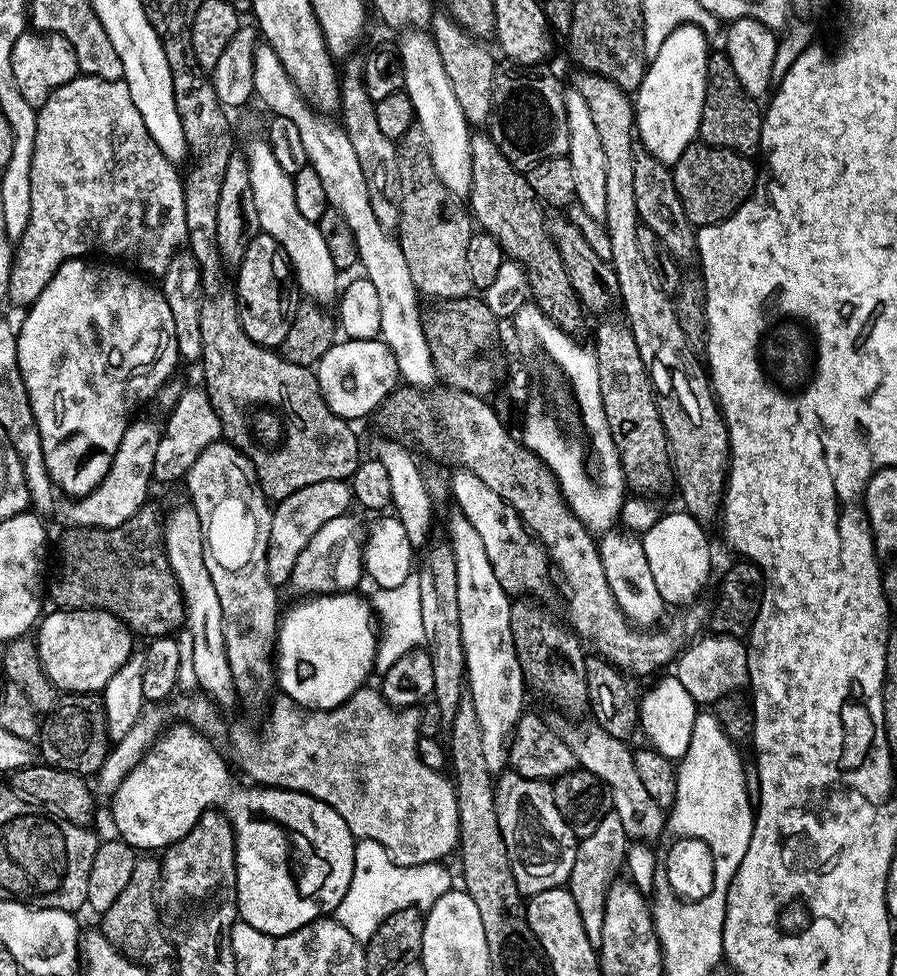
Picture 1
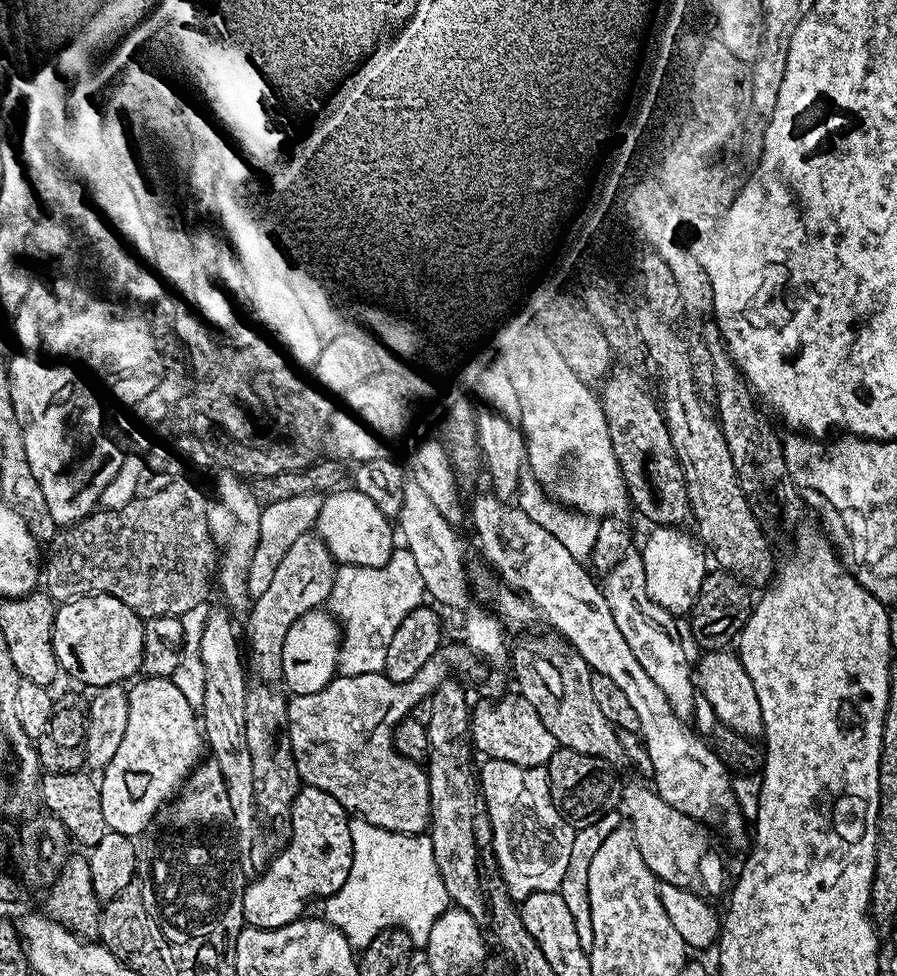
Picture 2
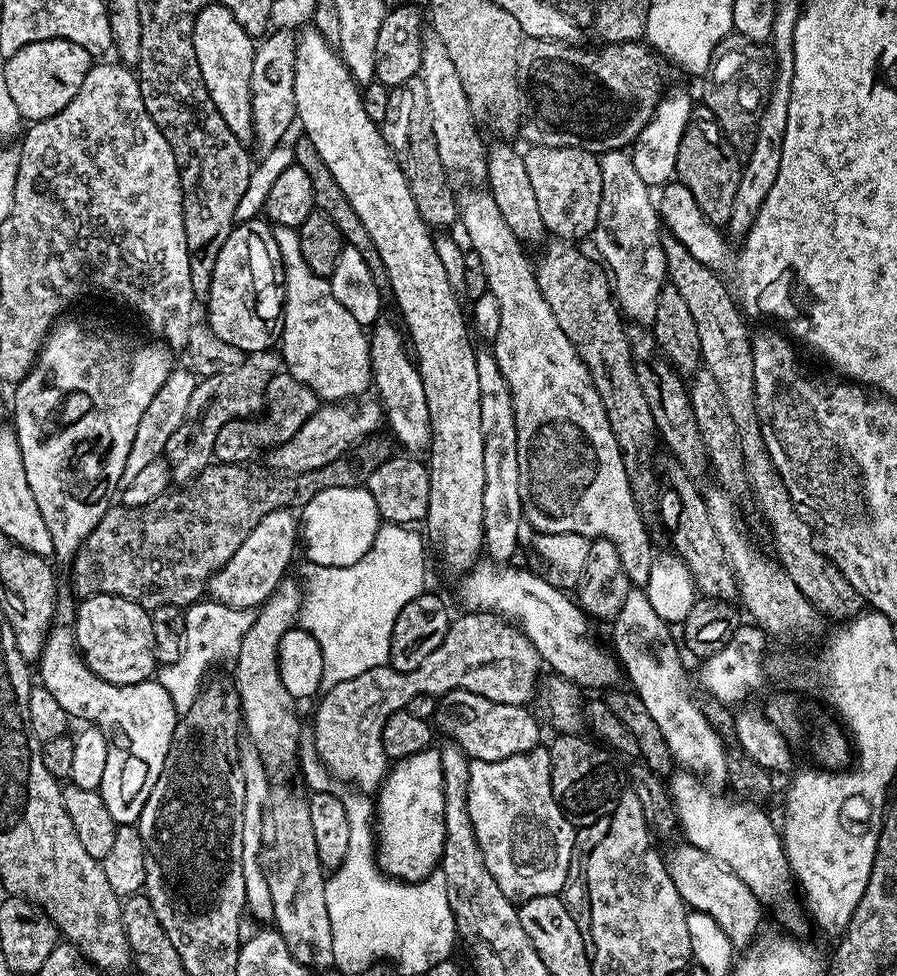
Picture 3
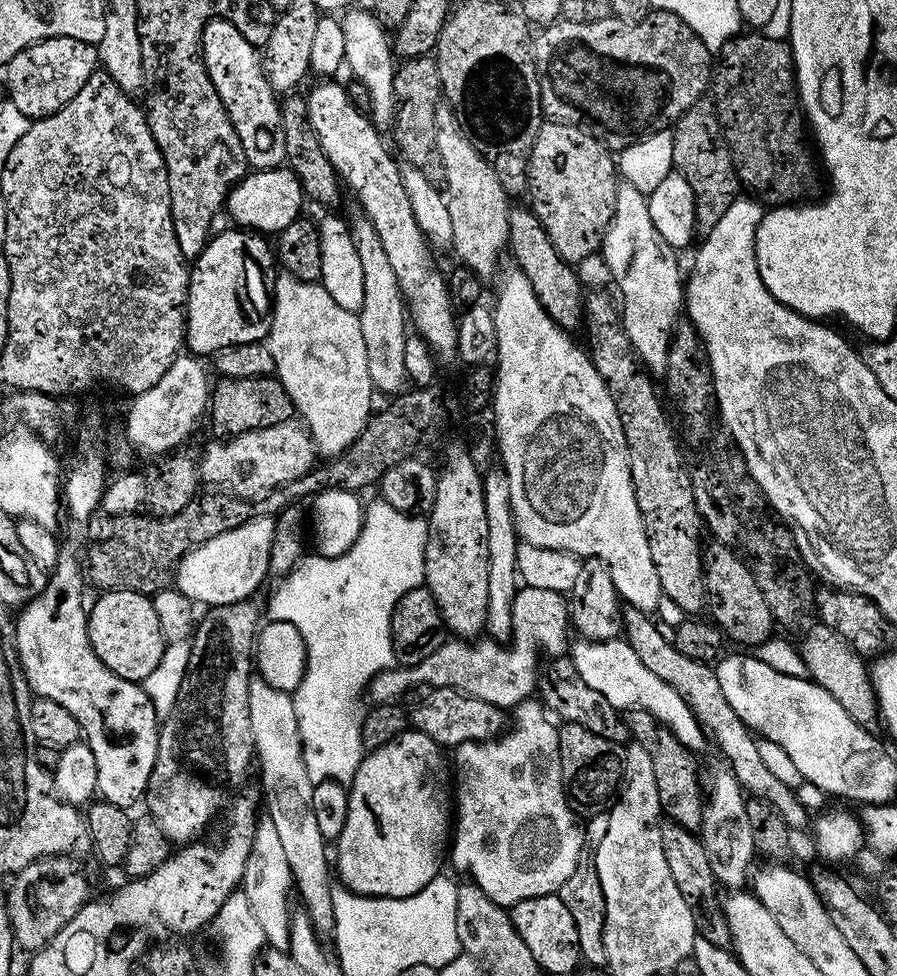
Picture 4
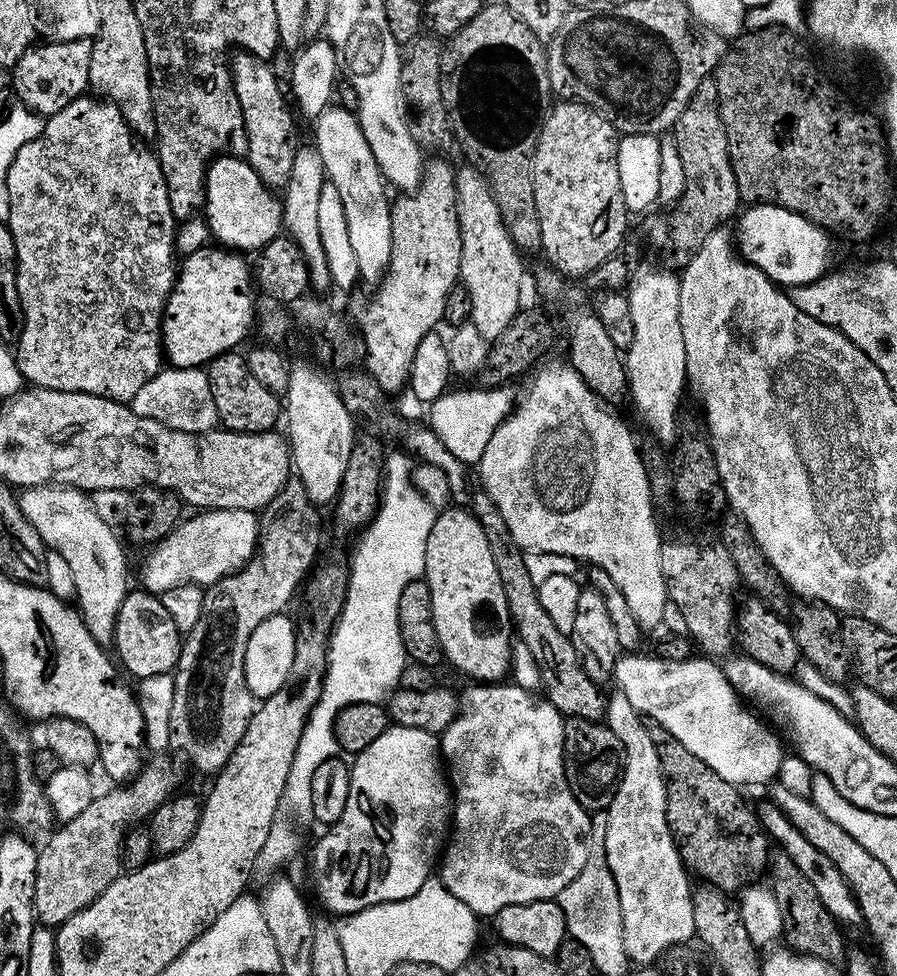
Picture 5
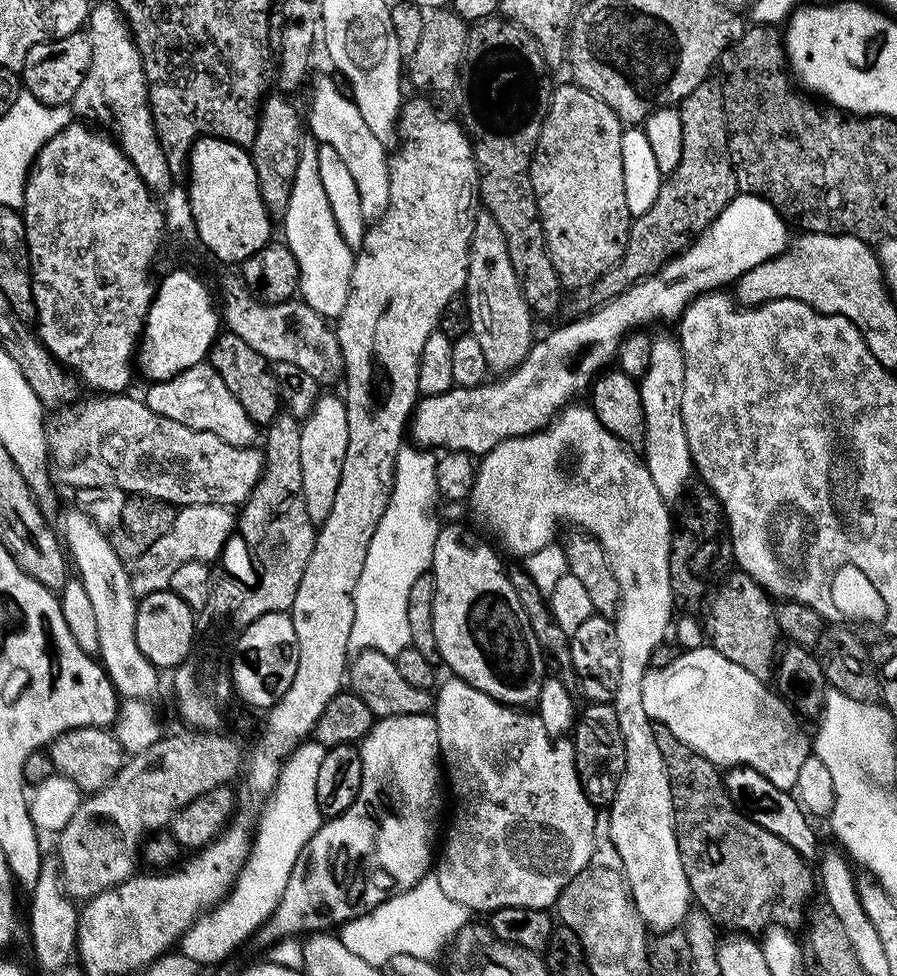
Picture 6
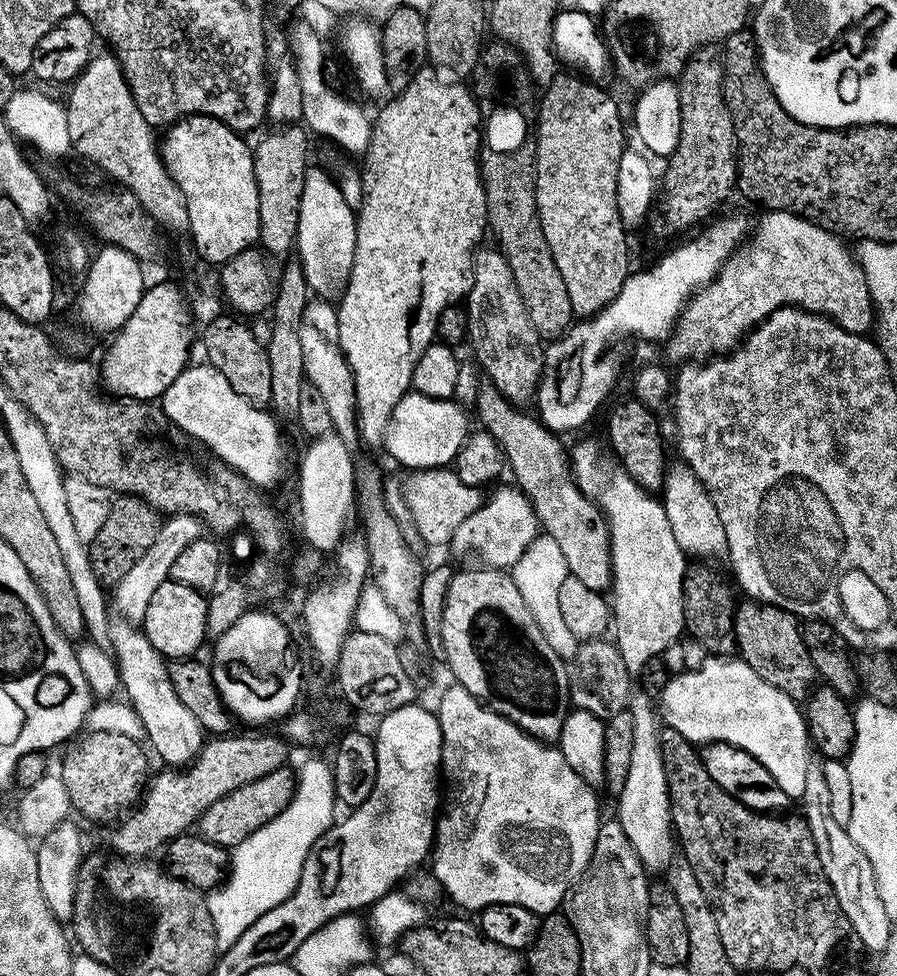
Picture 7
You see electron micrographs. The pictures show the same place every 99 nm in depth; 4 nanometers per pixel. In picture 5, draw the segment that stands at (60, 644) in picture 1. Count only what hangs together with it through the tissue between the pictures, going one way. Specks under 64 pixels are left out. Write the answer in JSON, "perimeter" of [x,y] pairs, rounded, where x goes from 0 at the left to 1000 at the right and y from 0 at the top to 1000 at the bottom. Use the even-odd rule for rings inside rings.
{"perimeter":[[[159,605],[144,606],[129,630],[129,654],[127,665],[134,671],[133,679],[138,679],[137,688],[144,694],[152,693],[153,698],[169,692],[185,692],[195,685],[201,676],[203,650],[190,633],[190,625],[181,621],[177,610]]]}

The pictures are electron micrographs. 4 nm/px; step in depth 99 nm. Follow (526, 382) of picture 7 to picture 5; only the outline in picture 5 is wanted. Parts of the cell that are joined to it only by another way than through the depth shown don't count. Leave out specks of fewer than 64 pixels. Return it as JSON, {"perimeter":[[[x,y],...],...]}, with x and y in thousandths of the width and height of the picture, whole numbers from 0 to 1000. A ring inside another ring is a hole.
{"perimeter":[[[530,171],[513,172],[508,182],[508,217],[513,227],[513,243],[515,244],[515,268],[513,269],[513,287],[524,297],[526,310],[525,332],[536,339],[537,343],[552,346],[561,342],[569,334],[572,326],[581,319],[580,294],[584,291],[584,270],[580,267],[581,255],[569,244],[566,231],[560,223],[560,215],[555,211],[553,201],[544,185]]]}

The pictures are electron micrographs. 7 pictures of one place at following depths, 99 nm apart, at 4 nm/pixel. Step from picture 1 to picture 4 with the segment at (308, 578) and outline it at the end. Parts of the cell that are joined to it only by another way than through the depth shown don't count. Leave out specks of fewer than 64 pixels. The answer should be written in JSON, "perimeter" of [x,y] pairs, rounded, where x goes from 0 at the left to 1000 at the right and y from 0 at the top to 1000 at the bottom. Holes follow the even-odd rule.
{"perimeter":[[[282,695],[278,701],[279,752],[284,782],[290,782],[290,803],[294,806],[292,824],[299,836],[305,840],[326,892],[329,913],[334,913],[341,935],[355,956],[366,957],[373,949],[369,927],[372,906],[366,903],[368,873],[361,870],[363,862],[350,834],[350,801],[342,795],[341,782],[338,781],[338,764],[328,719],[322,710],[305,707],[295,697]]]}

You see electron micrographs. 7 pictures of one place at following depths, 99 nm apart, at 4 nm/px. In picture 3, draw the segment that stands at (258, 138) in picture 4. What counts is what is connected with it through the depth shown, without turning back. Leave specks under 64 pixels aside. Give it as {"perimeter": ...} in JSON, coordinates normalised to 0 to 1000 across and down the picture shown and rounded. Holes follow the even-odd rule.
{"perimeter":[[[234,2],[219,15],[219,22],[214,28],[214,42],[216,43],[216,55],[221,59],[221,72],[225,72],[225,84],[230,84],[230,92],[243,113],[247,117],[247,125],[256,129],[256,137],[265,141],[269,148],[276,150],[282,147],[281,137],[281,97],[279,96],[279,72],[283,68],[283,55],[285,45],[282,38],[276,36],[274,30],[268,26],[265,18],[252,6],[244,2]]]}

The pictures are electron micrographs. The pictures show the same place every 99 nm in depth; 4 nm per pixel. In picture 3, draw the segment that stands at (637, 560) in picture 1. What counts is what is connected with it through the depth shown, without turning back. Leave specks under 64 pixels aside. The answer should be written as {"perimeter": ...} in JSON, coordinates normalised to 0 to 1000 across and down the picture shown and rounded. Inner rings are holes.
{"perimeter":[[[703,602],[696,615],[696,621],[691,623],[689,630],[682,635],[682,654],[685,656],[686,671],[700,691],[703,699],[701,701],[706,708],[712,711],[716,719],[719,720],[720,727],[725,731],[725,736],[734,743],[734,748],[742,757],[746,775],[761,788],[770,790],[786,799],[788,804],[802,807],[808,806],[812,800],[812,768],[807,766],[808,757],[800,751],[793,740],[790,740],[784,724],[778,723],[767,705],[767,695],[763,686],[763,680],[758,672],[757,661],[749,656],[748,642],[729,628],[725,621],[721,608],[713,602]]]}

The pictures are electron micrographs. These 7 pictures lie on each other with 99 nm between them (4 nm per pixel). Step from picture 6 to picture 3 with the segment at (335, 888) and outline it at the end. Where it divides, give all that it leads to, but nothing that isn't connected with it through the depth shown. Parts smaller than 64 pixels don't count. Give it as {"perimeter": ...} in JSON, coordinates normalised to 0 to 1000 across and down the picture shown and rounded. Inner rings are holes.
{"perimeter":[[[480,765],[440,780],[417,823],[424,888],[434,899],[447,903],[477,901],[488,889],[497,863],[497,818],[489,769]]]}

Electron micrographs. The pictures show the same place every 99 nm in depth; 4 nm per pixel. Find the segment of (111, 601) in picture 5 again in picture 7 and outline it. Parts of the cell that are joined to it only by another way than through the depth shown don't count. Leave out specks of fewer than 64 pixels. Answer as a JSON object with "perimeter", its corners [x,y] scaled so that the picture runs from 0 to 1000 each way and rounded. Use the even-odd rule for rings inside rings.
{"perimeter":[[[126,634],[123,658],[129,682],[134,685],[137,708],[143,708],[140,717],[158,740],[167,766],[169,761],[168,769],[174,769],[187,785],[213,783],[225,765],[225,747],[221,736],[216,736],[216,732],[198,719],[198,711],[194,711],[194,703],[187,697],[187,680],[183,673],[172,666],[172,662],[167,662],[159,647],[146,635]]]}

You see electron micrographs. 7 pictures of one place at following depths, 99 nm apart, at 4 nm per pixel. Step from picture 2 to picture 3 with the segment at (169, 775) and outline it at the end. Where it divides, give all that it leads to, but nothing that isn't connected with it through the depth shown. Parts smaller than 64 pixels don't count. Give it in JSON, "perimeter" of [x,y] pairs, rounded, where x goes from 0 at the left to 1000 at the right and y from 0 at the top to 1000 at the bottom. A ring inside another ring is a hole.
{"perimeter":[[[58,641],[54,644],[49,667],[42,675],[45,682],[43,700],[60,716],[74,727],[77,735],[85,734],[89,740],[101,740],[107,744],[118,747],[120,756],[120,772],[118,773],[118,789],[114,792],[114,801],[110,805],[110,814],[114,822],[118,822],[118,830],[123,830],[123,838],[133,846],[136,844],[151,845],[158,834],[158,826],[163,826],[163,818],[167,818],[167,809],[172,809],[172,801],[183,788],[183,782],[187,776],[187,769],[192,763],[198,731],[191,718],[191,713],[178,702],[174,695],[159,697],[156,701],[124,701],[114,695],[109,695],[94,680],[88,667],[82,659],[82,648],[79,642],[65,643]]]}

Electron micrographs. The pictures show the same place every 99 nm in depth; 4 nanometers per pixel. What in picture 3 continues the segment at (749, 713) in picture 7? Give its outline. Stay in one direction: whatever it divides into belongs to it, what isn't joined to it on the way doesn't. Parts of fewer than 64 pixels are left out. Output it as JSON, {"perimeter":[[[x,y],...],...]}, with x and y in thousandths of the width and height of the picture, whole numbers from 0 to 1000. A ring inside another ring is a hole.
{"perimeter":[[[532,576],[531,579],[525,582],[525,584],[516,591],[517,594],[513,598],[513,619],[514,619],[514,624],[524,626],[524,627],[551,627],[555,631],[561,631],[563,635],[567,637],[574,637],[580,647],[584,649],[585,652],[588,652],[589,657],[593,659],[600,666],[602,670],[603,677],[608,681],[611,680],[616,690],[622,693],[629,693],[633,697],[639,697],[641,701],[645,701],[648,706],[651,707],[657,707],[656,705],[673,705],[677,706],[679,703],[677,701],[682,701],[687,697],[687,686],[689,689],[689,680],[686,675],[681,671],[680,673],[677,672],[676,669],[672,668],[671,665],[668,664],[667,661],[664,661],[664,656],[662,653],[659,652],[658,649],[656,649],[656,639],[657,636],[653,634],[653,631],[651,627],[648,626],[647,621],[635,612],[633,613],[632,609],[628,607],[630,603],[628,601],[624,602],[619,602],[618,599],[614,598],[613,595],[611,594],[605,594],[604,591],[602,590],[596,590],[595,587],[593,586],[588,586],[586,583],[584,582],[566,582],[571,580],[554,580],[552,577],[548,576]]]}

